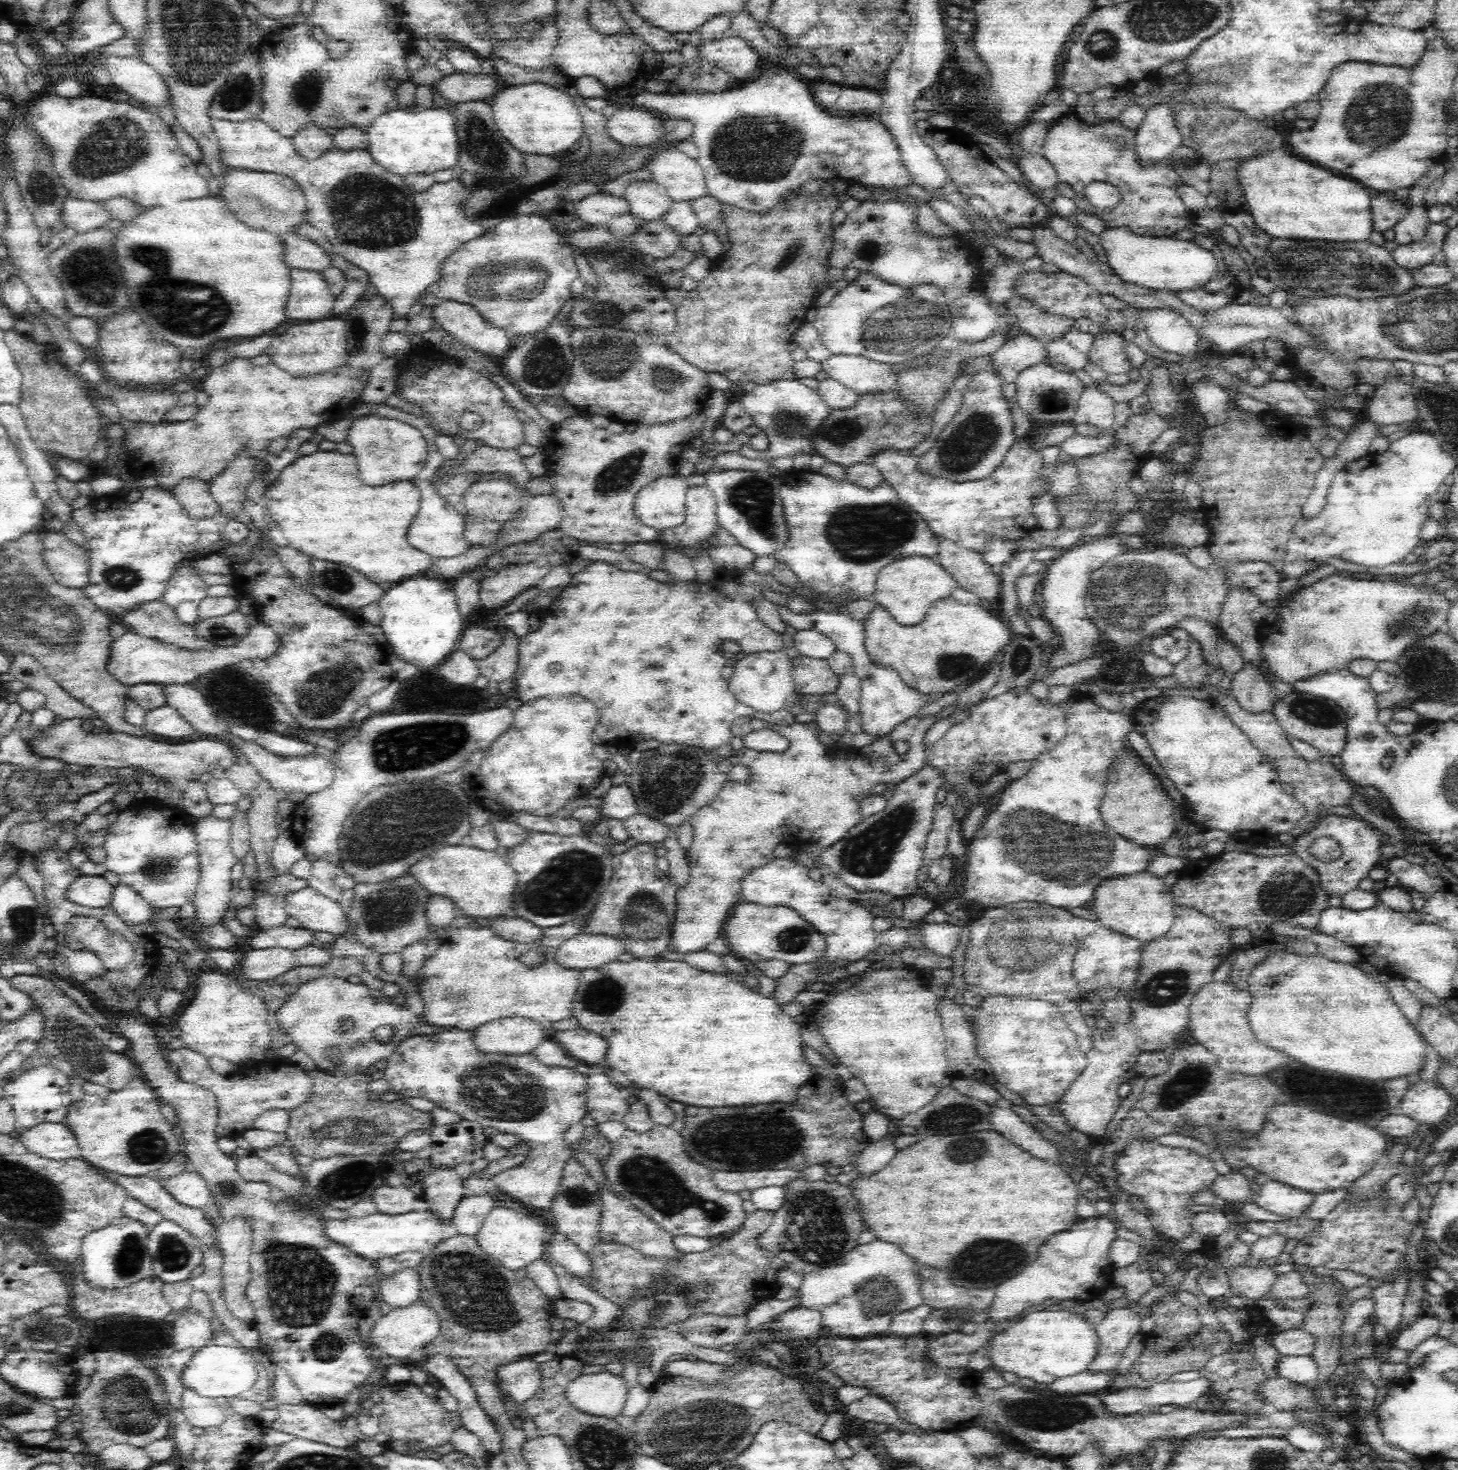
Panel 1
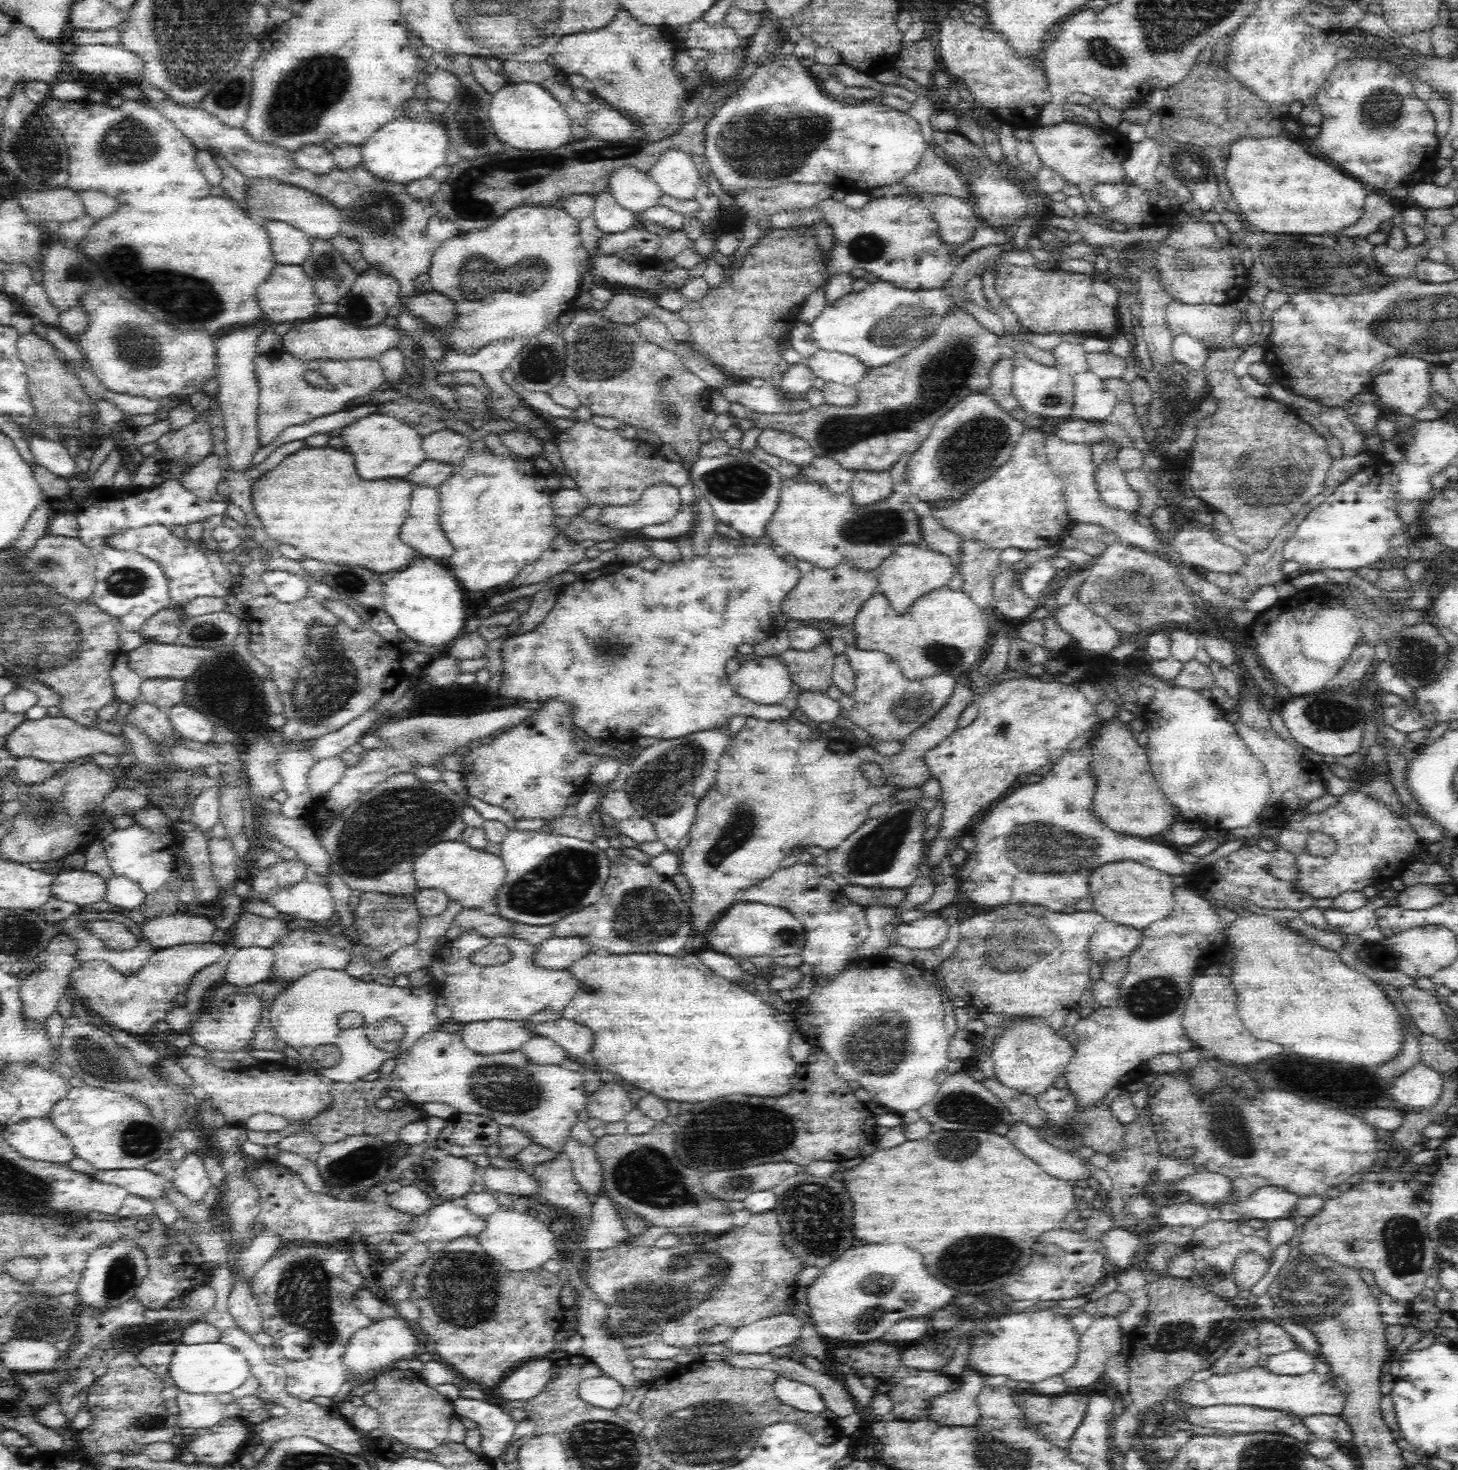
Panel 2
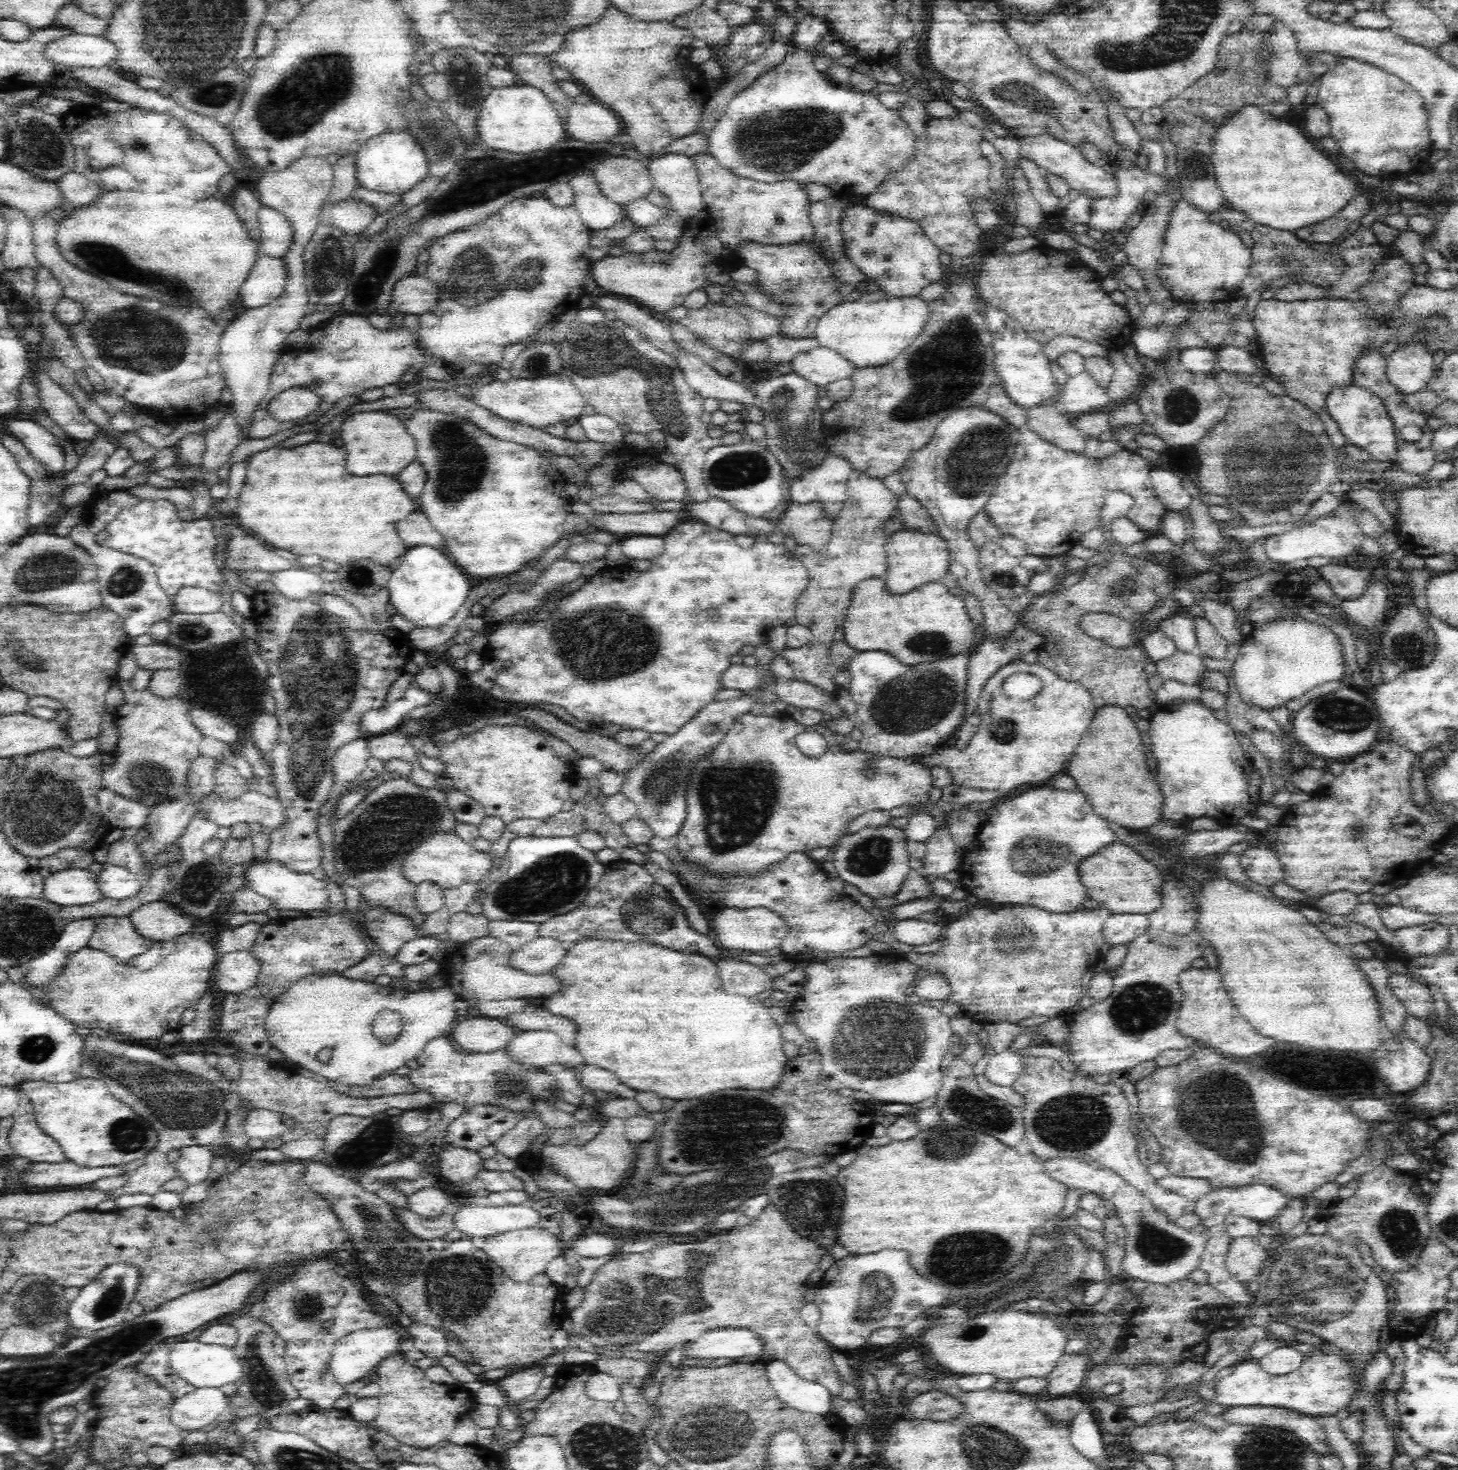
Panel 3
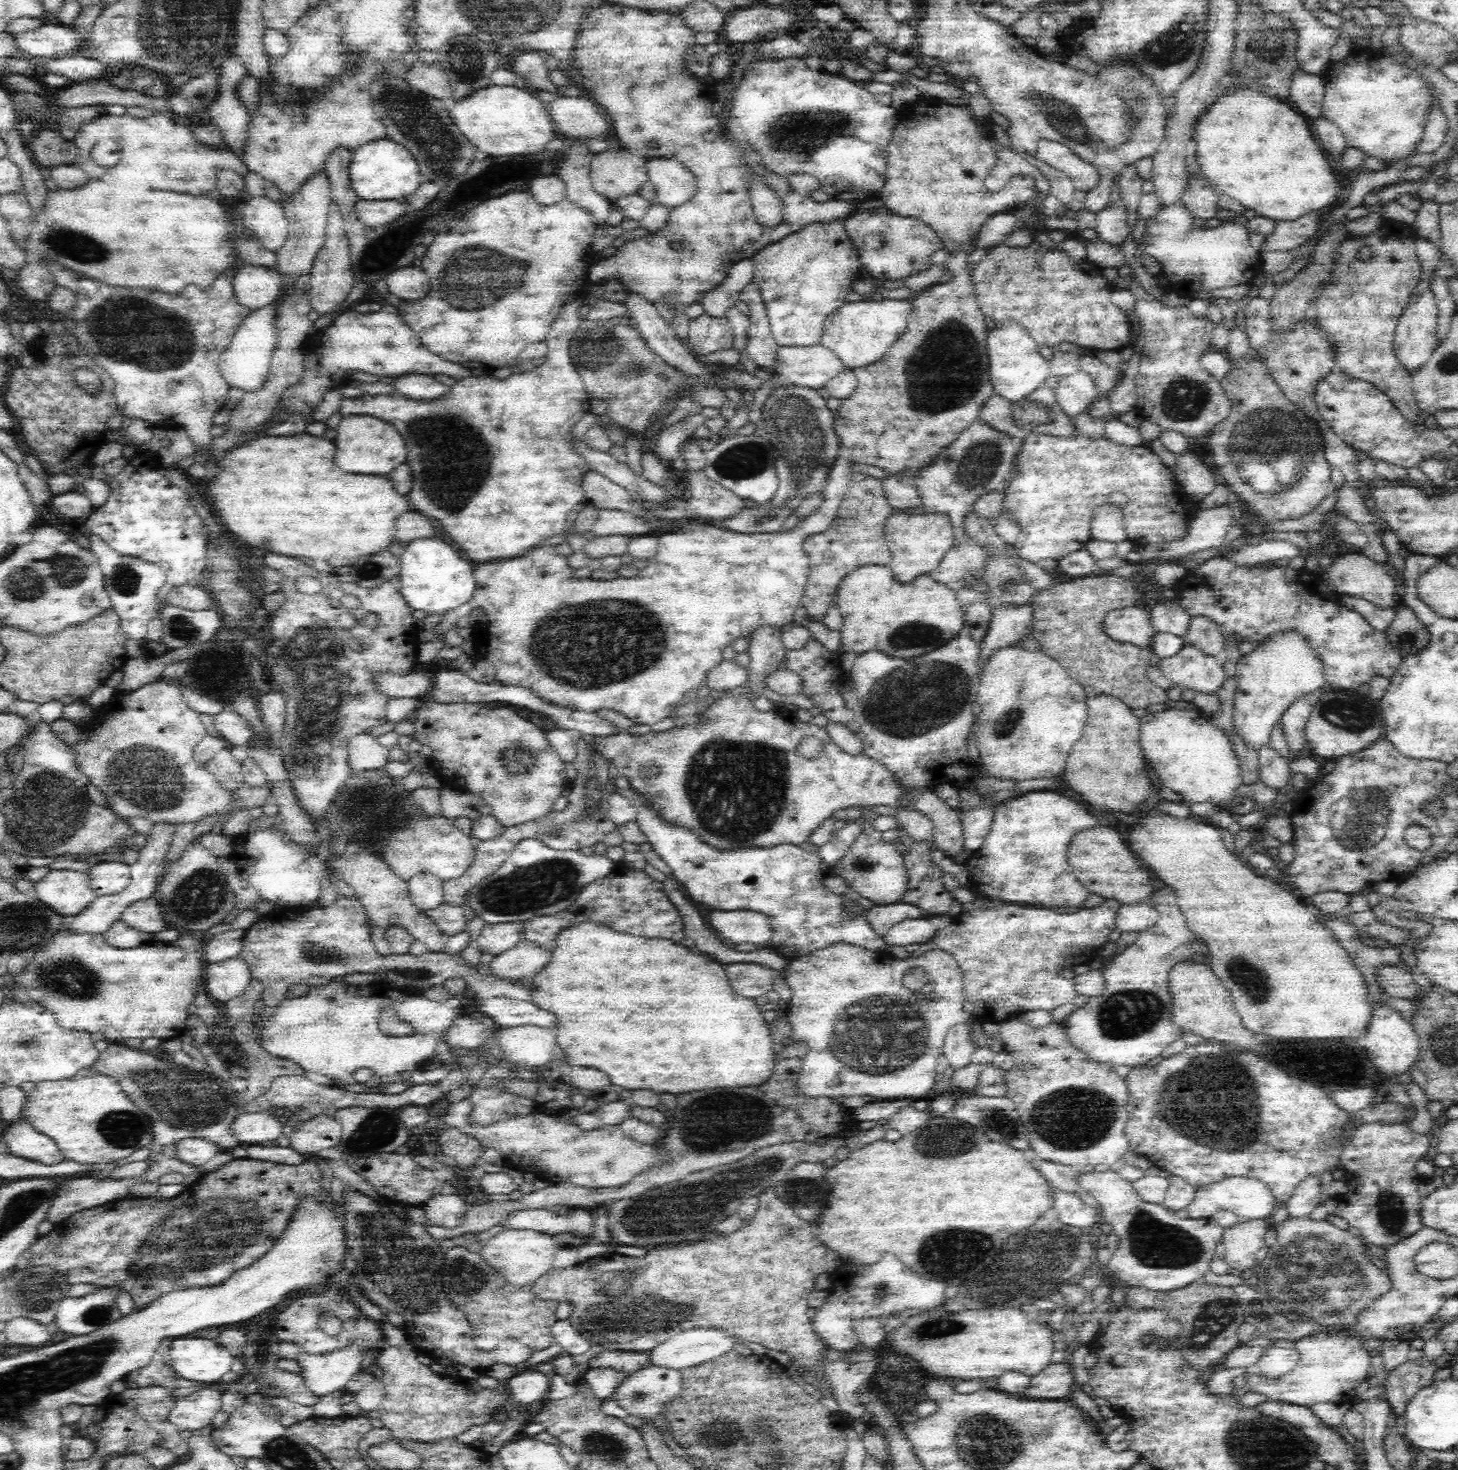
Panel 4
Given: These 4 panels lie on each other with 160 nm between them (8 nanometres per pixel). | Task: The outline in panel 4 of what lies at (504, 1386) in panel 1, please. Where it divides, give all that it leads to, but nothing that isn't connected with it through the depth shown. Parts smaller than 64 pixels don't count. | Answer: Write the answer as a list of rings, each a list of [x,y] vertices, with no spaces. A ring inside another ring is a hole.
[[[537,1370],[523,1371],[506,1380],[509,1398],[522,1404],[544,1401],[549,1392],[549,1376]]]

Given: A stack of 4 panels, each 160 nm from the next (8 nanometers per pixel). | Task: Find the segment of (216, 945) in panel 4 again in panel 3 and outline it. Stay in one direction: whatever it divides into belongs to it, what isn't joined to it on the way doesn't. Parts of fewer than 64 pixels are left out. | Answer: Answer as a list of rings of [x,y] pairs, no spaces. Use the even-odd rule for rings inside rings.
[[[248,922],[233,930],[224,929],[218,934],[216,941],[213,943],[216,951],[220,955],[237,952],[238,950],[250,951],[254,948],[254,944],[256,944],[256,940],[262,932],[262,927],[260,924]]]

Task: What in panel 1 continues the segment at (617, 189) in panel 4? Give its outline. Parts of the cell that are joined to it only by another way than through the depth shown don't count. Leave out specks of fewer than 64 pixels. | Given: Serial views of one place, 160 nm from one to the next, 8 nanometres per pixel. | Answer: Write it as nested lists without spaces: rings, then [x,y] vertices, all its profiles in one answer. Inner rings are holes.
[[[652,180],[632,182],[622,196],[641,222],[661,220],[673,205],[667,190]]]

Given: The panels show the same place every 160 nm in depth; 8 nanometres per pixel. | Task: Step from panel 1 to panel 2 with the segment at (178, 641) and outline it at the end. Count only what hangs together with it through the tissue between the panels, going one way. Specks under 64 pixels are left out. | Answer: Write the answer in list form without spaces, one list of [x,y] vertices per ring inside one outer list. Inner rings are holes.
[[[174,607],[158,610],[144,621],[140,635],[146,640],[158,643],[175,643],[181,633],[184,618],[182,611]]]

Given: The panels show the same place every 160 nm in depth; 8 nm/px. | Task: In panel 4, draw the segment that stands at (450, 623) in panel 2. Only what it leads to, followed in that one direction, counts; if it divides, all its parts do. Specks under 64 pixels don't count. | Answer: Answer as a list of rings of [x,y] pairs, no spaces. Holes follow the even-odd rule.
[[[436,534],[432,538],[421,538],[404,545],[399,559],[401,570],[400,593],[410,610],[422,610],[426,616],[443,615],[449,610],[468,602],[476,588],[473,565],[458,547],[444,542],[444,536]]]

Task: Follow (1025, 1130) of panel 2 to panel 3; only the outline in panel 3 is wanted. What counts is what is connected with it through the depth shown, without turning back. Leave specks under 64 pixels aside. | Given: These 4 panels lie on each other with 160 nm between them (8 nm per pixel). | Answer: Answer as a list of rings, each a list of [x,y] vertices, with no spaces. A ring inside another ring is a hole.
[[[1050,1156],[1043,1160],[1048,1176],[1062,1182],[1070,1190],[1093,1193],[1103,1200],[1110,1200],[1114,1213],[1126,1227],[1126,1244],[1122,1270],[1132,1278],[1146,1280],[1149,1284],[1168,1284],[1176,1280],[1188,1279],[1188,1274],[1198,1269],[1198,1260],[1206,1244],[1204,1226],[1190,1230],[1177,1226],[1166,1219],[1166,1215],[1152,1206],[1150,1200],[1140,1190],[1128,1185],[1116,1171],[1096,1166],[1093,1162],[1072,1156]]]

